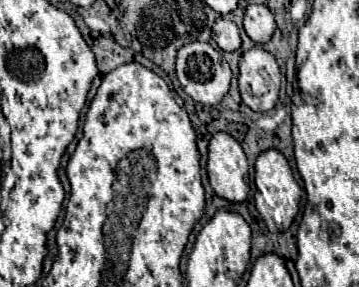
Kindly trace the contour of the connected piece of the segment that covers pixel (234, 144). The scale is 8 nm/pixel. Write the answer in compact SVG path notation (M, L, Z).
M225 131L213 133L207 155L207 175L213 191L227 199L241 203L249 193L249 165L247 157L235 137Z

